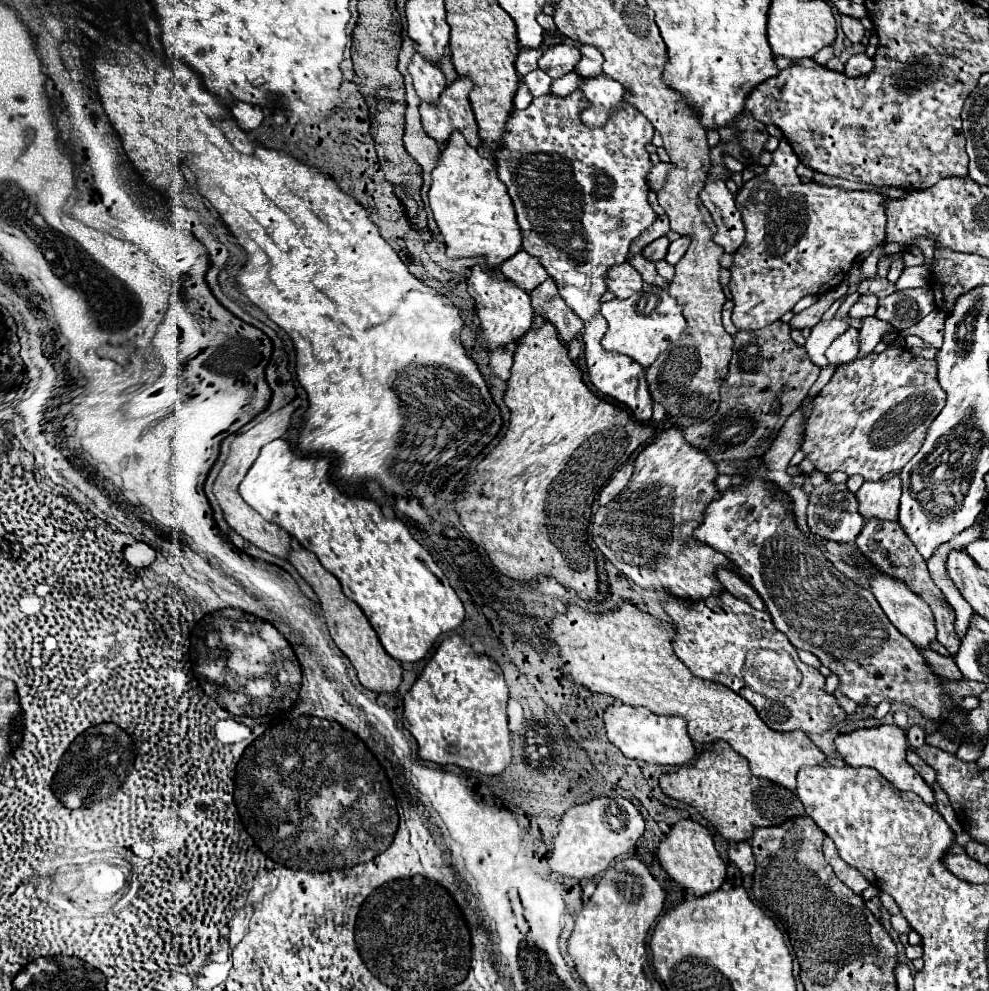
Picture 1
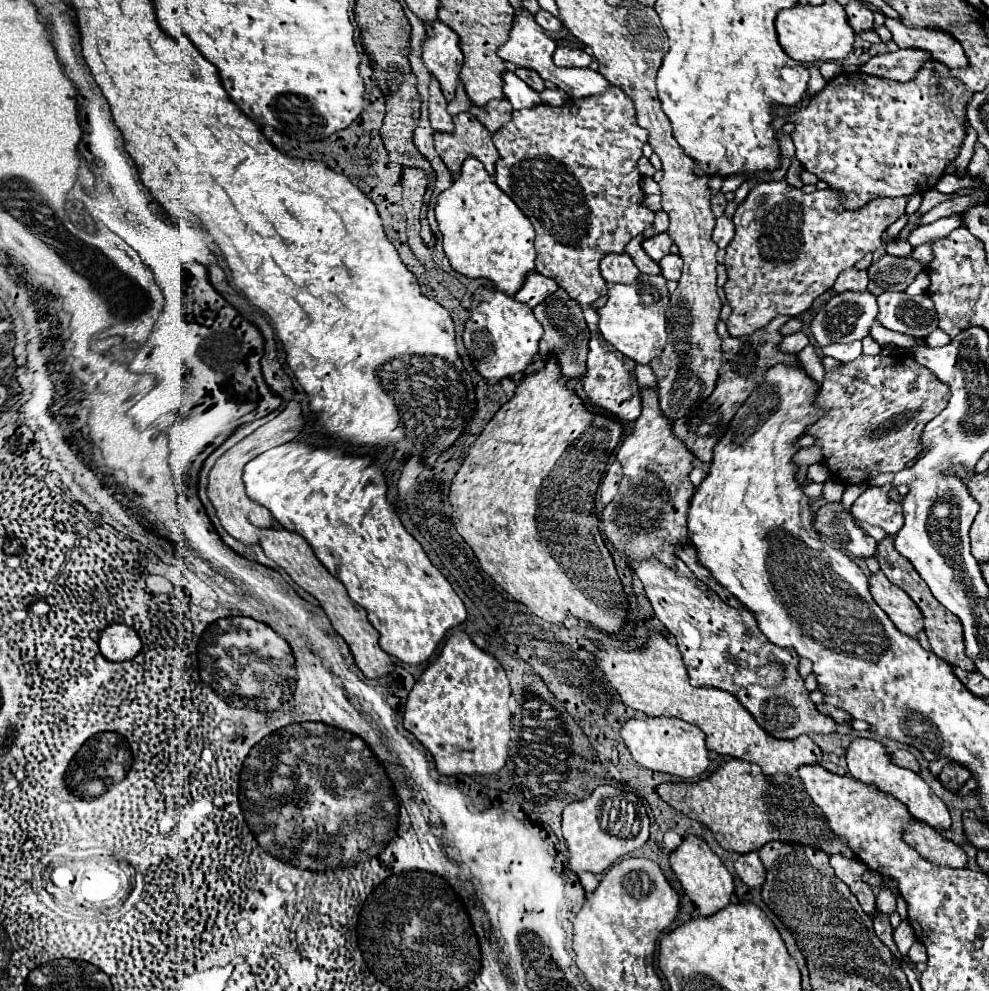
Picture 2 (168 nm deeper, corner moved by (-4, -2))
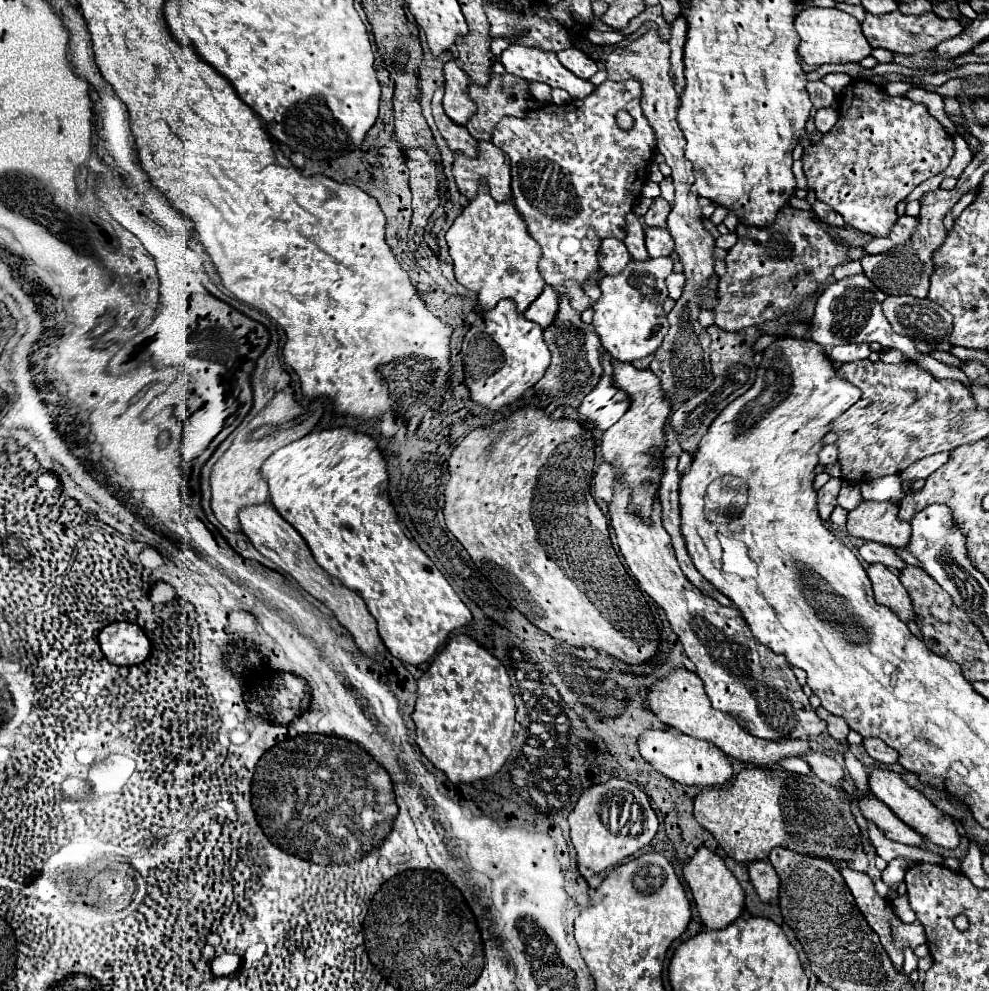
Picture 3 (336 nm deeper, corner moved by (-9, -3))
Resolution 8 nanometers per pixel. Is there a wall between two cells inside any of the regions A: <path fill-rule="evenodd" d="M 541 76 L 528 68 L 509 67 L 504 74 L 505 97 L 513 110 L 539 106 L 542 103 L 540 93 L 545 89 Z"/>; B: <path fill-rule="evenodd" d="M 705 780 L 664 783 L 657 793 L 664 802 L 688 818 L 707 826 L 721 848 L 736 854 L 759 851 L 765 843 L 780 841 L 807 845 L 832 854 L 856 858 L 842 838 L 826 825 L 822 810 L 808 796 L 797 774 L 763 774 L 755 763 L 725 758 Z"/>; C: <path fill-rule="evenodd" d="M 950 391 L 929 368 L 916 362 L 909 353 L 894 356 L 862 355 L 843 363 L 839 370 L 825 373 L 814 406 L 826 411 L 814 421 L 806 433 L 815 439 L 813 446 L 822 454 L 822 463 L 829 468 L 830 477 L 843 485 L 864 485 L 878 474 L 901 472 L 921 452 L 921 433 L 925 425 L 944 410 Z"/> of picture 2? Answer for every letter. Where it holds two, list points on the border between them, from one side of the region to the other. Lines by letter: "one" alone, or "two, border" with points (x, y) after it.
A: two, border (514, 68), (513, 72), (515, 74), (540, 92)
B: one
C: one

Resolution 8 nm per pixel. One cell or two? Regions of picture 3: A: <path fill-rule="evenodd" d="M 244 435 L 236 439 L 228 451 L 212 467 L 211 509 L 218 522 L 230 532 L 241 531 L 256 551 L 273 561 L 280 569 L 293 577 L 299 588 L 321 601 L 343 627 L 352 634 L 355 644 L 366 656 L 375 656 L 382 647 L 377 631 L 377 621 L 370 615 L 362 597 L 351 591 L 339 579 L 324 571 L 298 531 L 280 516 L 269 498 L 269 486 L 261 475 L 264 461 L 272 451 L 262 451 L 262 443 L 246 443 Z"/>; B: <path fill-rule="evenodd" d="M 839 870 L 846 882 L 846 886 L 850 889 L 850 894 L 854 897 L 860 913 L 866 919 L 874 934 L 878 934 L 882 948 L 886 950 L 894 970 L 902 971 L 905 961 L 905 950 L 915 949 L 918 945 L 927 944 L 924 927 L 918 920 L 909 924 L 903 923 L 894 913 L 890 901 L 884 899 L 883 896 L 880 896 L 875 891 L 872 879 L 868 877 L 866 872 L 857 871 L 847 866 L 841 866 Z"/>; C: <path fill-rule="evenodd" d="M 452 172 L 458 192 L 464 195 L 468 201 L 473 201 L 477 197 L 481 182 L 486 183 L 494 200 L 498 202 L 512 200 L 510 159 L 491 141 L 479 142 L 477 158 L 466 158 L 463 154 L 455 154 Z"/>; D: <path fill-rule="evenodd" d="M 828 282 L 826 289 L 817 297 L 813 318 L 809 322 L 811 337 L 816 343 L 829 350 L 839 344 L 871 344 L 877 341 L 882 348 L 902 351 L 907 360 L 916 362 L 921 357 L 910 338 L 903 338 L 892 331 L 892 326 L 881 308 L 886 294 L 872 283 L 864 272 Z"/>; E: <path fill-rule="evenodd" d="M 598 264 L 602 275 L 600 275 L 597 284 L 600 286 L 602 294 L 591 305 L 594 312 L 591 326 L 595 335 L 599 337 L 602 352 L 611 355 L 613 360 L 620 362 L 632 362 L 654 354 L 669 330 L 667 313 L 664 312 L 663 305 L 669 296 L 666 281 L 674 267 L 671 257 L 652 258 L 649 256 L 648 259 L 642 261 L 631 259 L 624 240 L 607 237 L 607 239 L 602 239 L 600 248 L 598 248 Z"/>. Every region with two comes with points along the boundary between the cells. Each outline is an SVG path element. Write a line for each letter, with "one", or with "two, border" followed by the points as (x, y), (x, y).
A: two, border (269, 499), (245, 506), (236, 515), (241, 530)
B: one
C: one
D: one
E: two, border (631, 260), (616, 274), (602, 274)

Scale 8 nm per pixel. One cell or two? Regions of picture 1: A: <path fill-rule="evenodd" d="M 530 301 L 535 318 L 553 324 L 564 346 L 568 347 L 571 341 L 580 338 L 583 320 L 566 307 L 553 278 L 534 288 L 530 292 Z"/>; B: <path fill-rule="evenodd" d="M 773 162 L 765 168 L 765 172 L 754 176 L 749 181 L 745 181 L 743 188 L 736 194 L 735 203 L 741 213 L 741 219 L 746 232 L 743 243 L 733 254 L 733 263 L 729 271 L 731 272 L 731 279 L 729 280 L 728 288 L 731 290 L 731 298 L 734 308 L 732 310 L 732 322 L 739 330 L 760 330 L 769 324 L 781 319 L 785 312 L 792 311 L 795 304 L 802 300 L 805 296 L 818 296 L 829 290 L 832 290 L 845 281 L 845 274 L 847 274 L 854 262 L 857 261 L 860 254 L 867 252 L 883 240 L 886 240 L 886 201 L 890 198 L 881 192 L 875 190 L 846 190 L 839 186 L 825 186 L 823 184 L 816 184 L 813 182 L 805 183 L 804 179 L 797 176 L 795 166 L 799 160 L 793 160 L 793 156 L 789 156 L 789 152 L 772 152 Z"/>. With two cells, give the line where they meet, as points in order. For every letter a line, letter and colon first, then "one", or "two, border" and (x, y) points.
A: one
B: one

